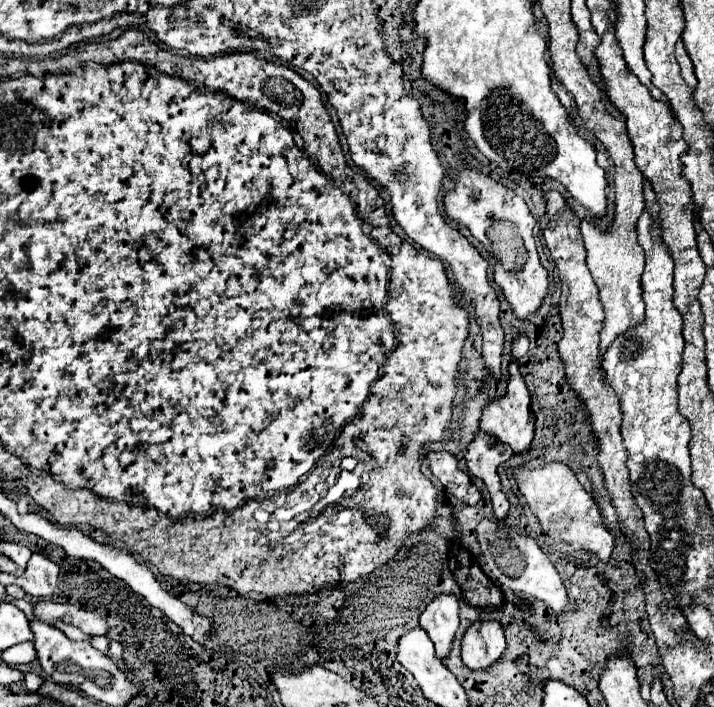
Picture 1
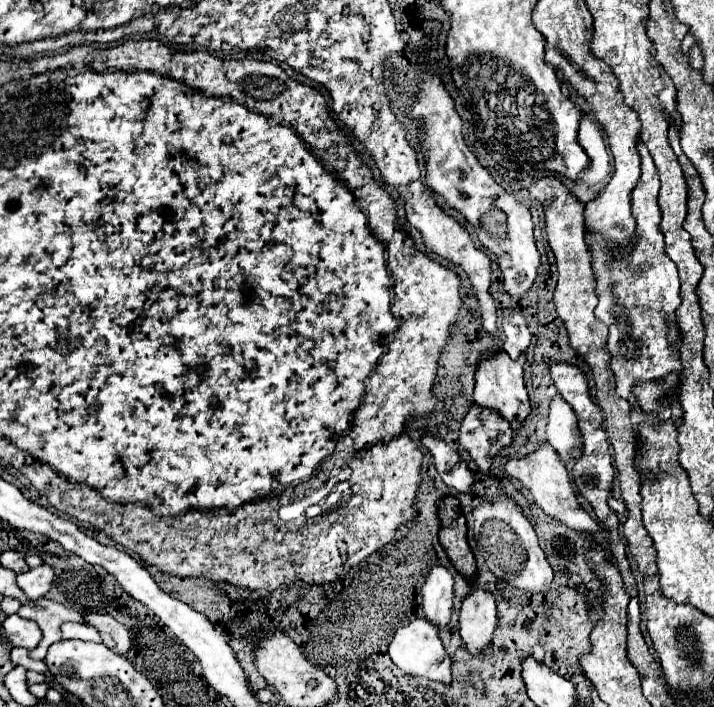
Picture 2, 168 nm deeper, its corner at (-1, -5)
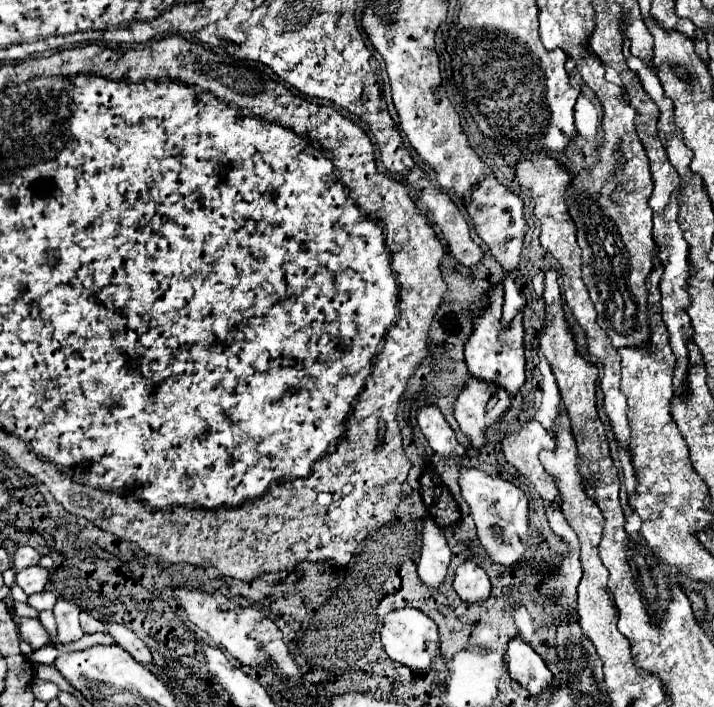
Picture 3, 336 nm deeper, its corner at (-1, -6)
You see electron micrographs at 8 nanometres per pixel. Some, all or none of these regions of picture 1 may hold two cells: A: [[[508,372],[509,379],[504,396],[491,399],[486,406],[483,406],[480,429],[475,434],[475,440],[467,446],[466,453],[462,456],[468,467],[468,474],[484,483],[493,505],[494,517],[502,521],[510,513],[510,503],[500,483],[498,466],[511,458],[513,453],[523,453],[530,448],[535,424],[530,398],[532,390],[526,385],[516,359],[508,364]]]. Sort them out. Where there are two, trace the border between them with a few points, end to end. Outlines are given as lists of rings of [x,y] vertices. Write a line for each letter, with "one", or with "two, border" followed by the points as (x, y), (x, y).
A: two, border (480, 429), (491, 434), (500, 442), (505, 443), (513, 452)

